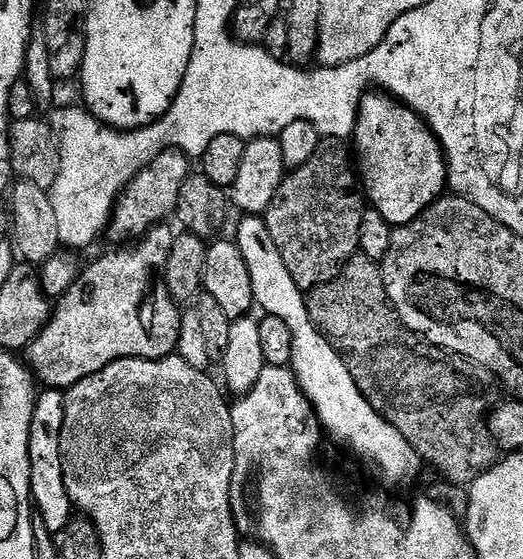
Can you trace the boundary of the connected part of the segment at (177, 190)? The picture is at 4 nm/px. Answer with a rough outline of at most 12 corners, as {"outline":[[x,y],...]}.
{"outline":[[163,150],[123,189],[112,243],[138,240],[175,214],[189,159]]}

